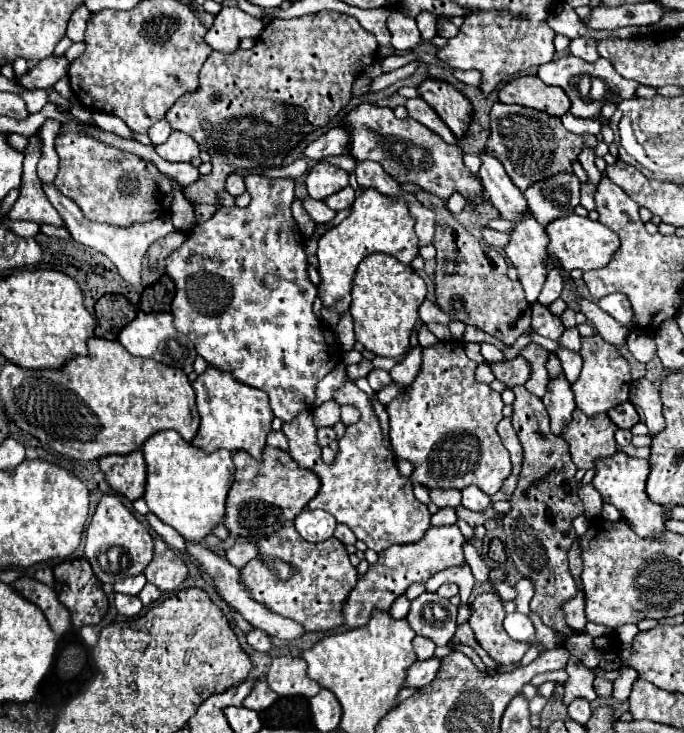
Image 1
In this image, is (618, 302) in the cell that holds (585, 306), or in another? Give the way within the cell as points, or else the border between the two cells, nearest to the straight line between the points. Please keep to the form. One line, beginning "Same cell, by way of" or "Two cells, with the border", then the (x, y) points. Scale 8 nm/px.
Two cells, with the border (596, 301), (600, 309), (603, 309), (606, 313), (608, 313), (610, 317), (613, 317), (620, 325), (623, 325), (629, 332)

